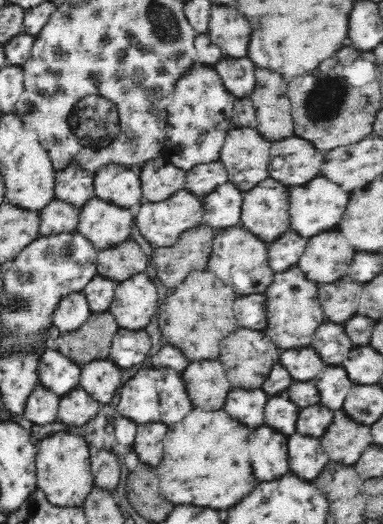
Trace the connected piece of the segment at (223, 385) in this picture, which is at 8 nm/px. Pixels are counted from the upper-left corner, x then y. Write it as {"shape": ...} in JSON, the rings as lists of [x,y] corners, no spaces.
{"shape":[[[196,361],[184,371],[188,395],[196,407],[218,411],[224,407],[226,397],[232,389],[226,371],[220,361]]]}

